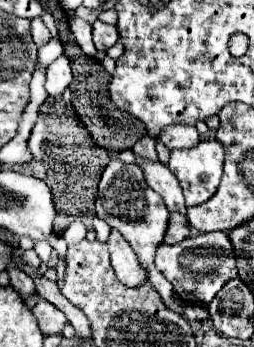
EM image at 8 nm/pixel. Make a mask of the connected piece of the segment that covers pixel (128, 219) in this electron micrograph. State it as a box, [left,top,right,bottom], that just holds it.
[95,161,185,313]

